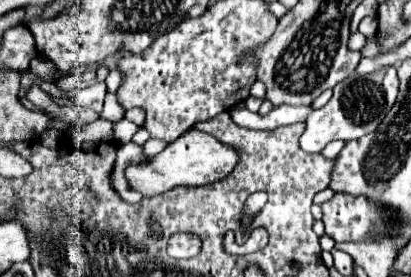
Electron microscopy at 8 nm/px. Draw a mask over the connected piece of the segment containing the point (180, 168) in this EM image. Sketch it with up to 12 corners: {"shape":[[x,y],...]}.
{"shape":[[190,129],[162,153],[126,169],[144,197],[208,185],[238,153]]}

